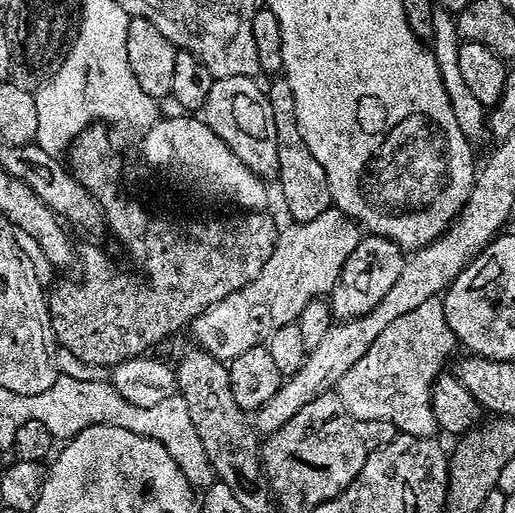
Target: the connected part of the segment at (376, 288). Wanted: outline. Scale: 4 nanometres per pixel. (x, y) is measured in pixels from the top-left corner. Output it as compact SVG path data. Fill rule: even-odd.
M364 234L360 238L357 249L349 253L334 289L329 292L332 316L345 320L368 315L373 307L385 297L385 293L393 289L397 277L401 277L404 258L403 248L393 241L380 235Z

